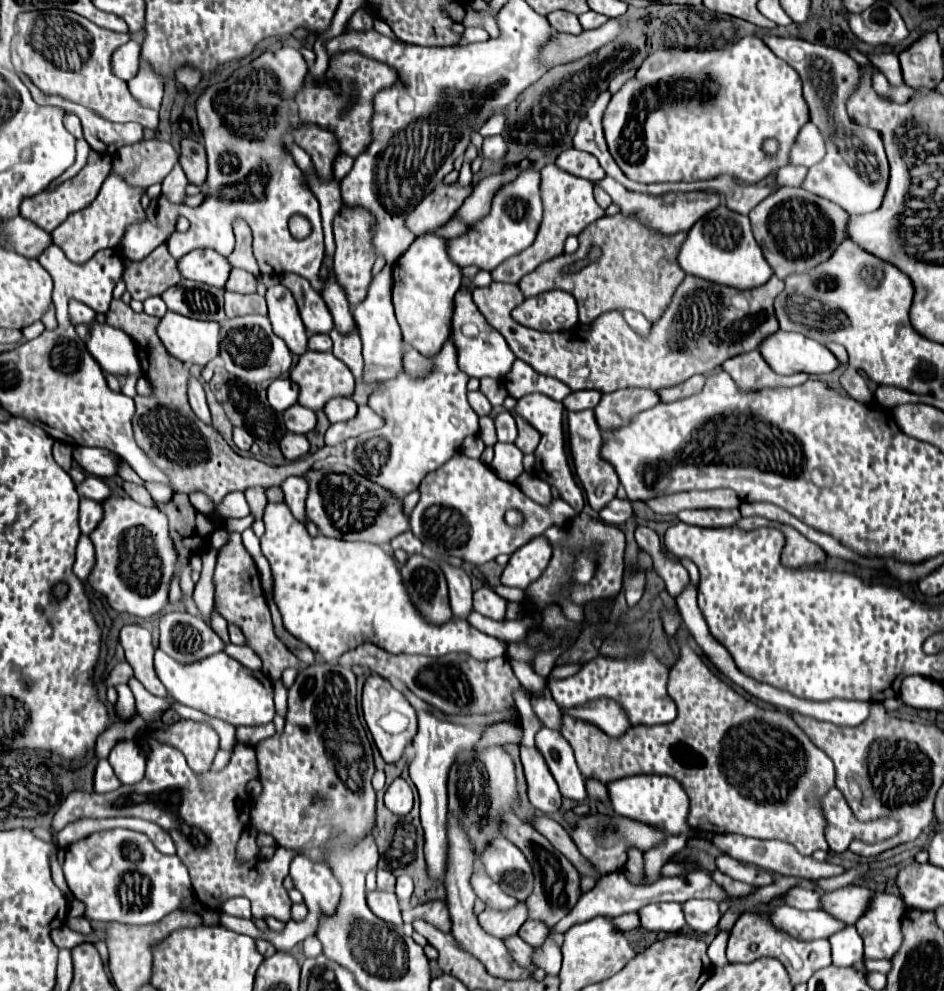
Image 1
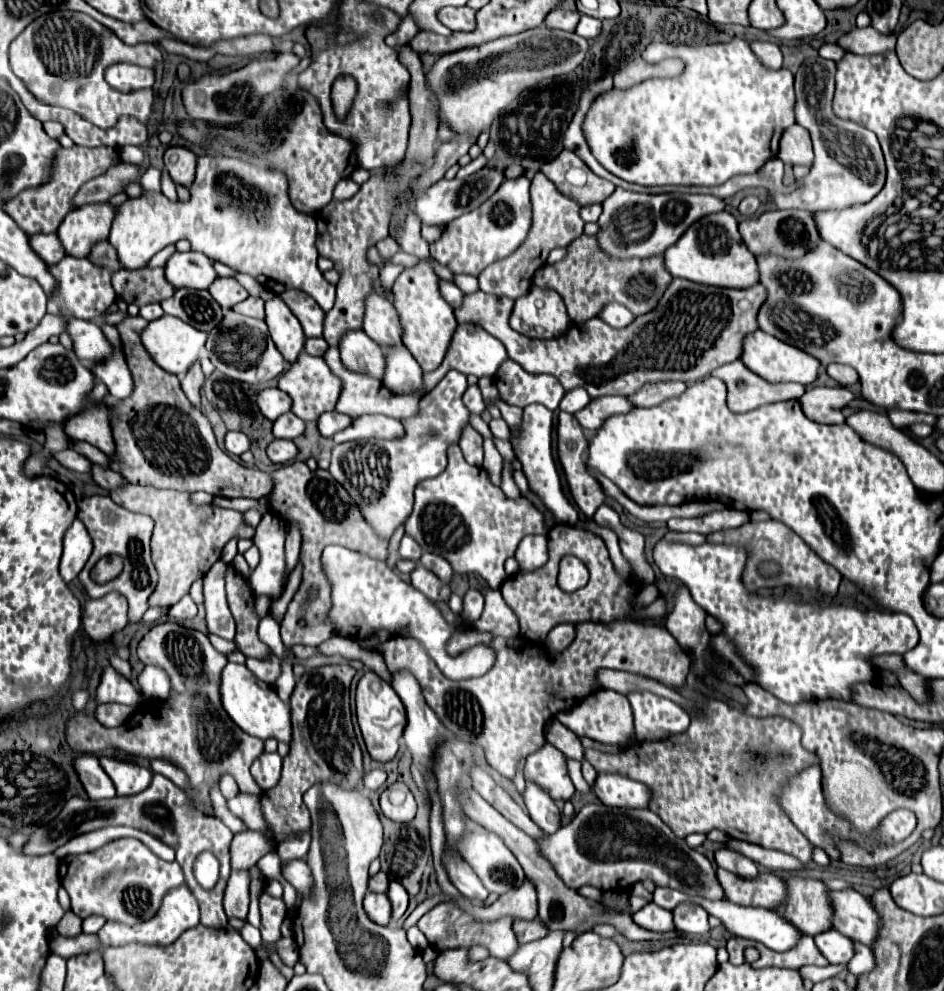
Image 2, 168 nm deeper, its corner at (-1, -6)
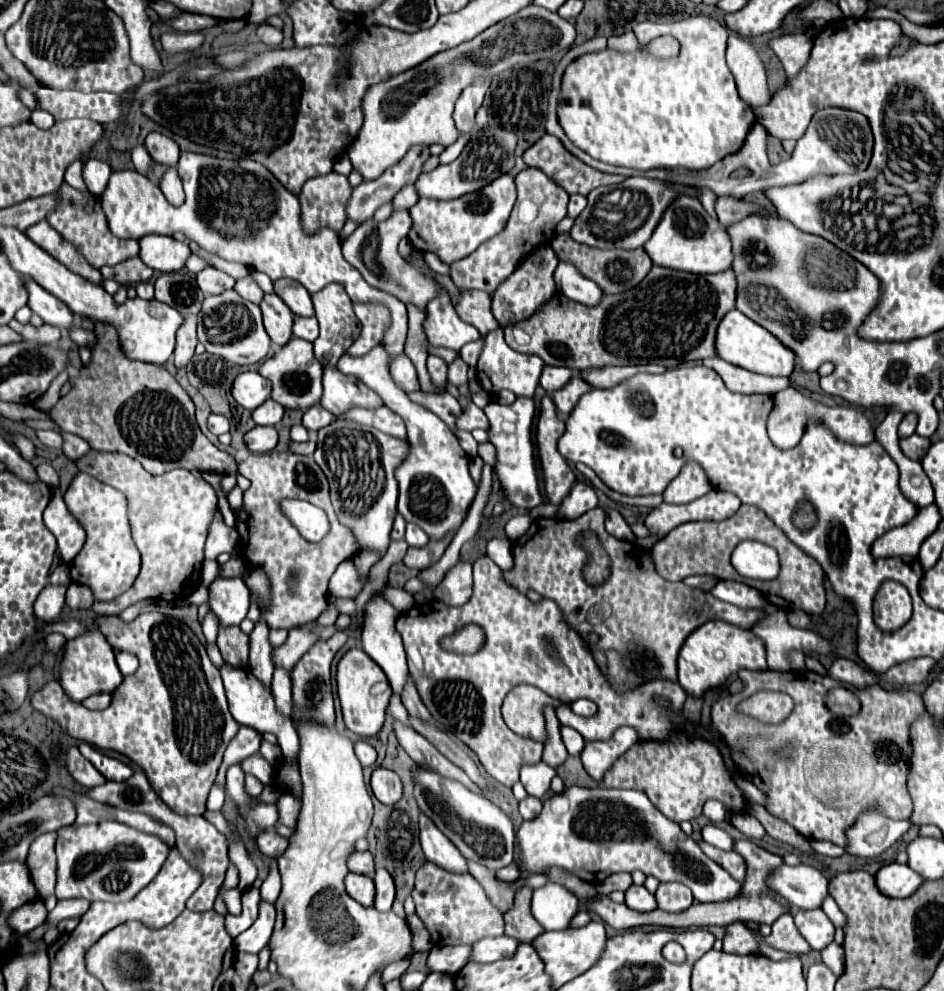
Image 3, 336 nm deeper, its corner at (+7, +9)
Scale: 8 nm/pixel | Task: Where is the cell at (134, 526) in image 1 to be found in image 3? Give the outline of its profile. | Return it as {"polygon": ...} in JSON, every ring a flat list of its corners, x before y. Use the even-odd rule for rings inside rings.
{"polygon":[[76,473,68,491,64,493,64,501,68,511,86,531,86,543,70,563,72,581,90,587,94,599,116,599,120,593,132,587,140,571,140,553,130,535,128,503,124,501,124,495,88,473]]}

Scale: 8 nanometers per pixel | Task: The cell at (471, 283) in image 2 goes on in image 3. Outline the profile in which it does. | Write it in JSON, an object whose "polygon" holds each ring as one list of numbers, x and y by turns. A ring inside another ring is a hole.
{"polygon":[[424,253,424,261,426,265,434,271,434,273,440,273,440,275,448,275,448,265,444,265,434,253]]}

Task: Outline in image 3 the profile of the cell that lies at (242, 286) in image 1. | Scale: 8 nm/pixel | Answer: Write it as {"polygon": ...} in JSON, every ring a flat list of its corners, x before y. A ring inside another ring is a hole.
{"polygon":[[206,267,202,269,198,275,196,275,196,283,198,287,204,291,204,293,210,293,210,295,218,295,218,293,224,293,226,289,232,289,234,287,234,279,218,269,212,269,212,267]]}

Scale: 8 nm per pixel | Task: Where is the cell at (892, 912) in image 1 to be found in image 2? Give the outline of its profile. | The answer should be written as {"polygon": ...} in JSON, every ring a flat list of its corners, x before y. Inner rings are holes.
{"polygon":[[856,890,832,892,834,928,844,936,872,948,882,930,882,916,868,896]]}

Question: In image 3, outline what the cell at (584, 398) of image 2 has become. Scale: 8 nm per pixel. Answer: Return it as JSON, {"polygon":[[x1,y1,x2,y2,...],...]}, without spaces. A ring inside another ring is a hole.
{"polygon":[[544,365,542,375,540,375,540,385,548,393,554,393,562,385,566,385,566,381,570,381,570,377,572,377,572,369,568,369,568,367,550,367,550,365]]}

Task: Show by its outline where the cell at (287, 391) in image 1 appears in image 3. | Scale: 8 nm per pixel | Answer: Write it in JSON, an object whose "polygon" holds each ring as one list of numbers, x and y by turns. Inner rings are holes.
{"polygon":[[240,373,234,383,232,383,232,397,238,405,242,405,244,409,256,409,258,405,262,405,268,399,270,393,270,385,268,381,264,381,264,377,260,377,260,373]]}

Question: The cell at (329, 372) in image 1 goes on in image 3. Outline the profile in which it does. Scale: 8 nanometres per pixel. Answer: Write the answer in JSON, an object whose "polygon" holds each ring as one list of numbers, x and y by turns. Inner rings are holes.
{"polygon":[[292,337,280,351,266,359,258,373,272,383,272,401,284,405,284,409,308,409,318,405,322,393,322,365,312,357,312,345,304,339]]}

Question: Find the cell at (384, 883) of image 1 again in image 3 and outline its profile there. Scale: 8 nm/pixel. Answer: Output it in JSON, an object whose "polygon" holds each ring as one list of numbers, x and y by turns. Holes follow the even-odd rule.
{"polygon":[[354,851,348,857,348,869,352,873,360,873,360,875,366,875,366,877,374,877,374,861,372,861,372,855,368,851,364,851,364,853]]}

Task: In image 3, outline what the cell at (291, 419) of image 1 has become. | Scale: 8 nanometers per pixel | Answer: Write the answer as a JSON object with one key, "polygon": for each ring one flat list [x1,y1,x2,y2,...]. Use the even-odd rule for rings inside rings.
{"polygon":[[270,399,252,411,252,419,256,425,276,425,276,423,280,423,282,415,284,415,284,407,276,405]]}

